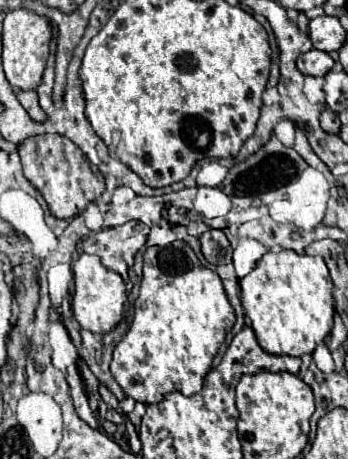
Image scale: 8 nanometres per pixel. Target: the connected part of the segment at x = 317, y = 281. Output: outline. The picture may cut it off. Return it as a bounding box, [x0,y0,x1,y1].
[240,250,332,356]

